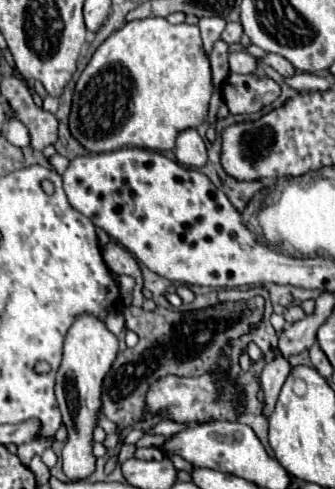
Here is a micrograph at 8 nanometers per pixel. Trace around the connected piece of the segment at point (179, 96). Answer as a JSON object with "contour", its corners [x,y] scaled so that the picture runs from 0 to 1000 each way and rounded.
{"contour":[[[454,33],[454,37],[424,37],[424,41],[394,41],[394,45],[376,45],[358,61],[334,65],[304,90],[299,98],[281,106],[281,115],[269,119],[263,135],[251,139],[251,147],[239,151],[233,168],[227,168],[227,188],[221,188],[221,204],[215,204],[215,229],[209,229],[209,270],[215,278],[251,299],[263,303],[269,311],[328,311],[328,307],[352,307],[352,303],[370,303],[370,299],[418,299],[418,303],[448,303],[448,307],[513,307],[519,303],[519,286],[525,278],[543,270],[543,266],[561,266],[561,262],[591,262],[615,237],[621,237],[621,209],[627,209],[627,196],[639,188],[639,172],[633,172],[633,151],[627,151],[627,123],[609,106],[609,94],[603,94],[603,78],[597,78],[597,61],[591,53],[573,53],[573,49],[507,49],[496,37],[478,37],[478,33]]]}

